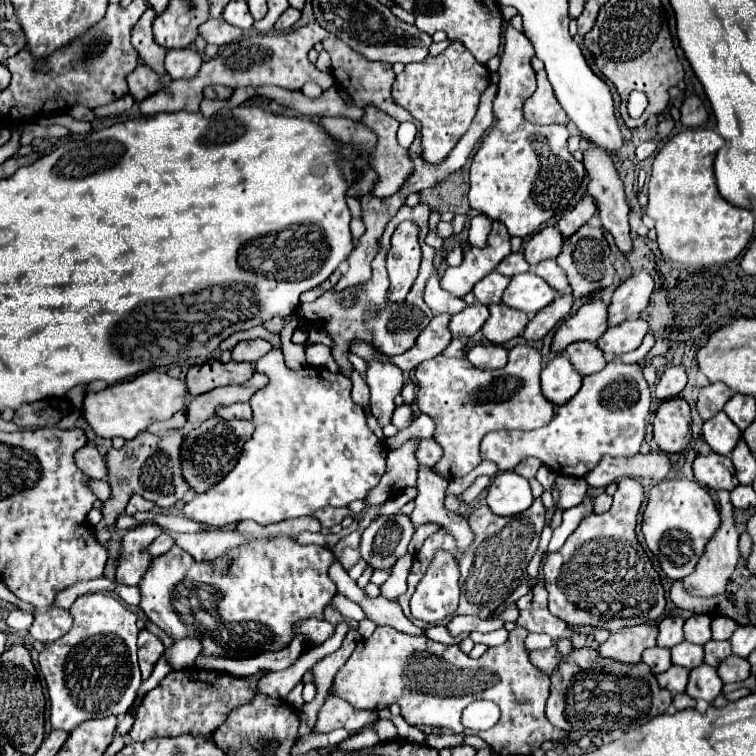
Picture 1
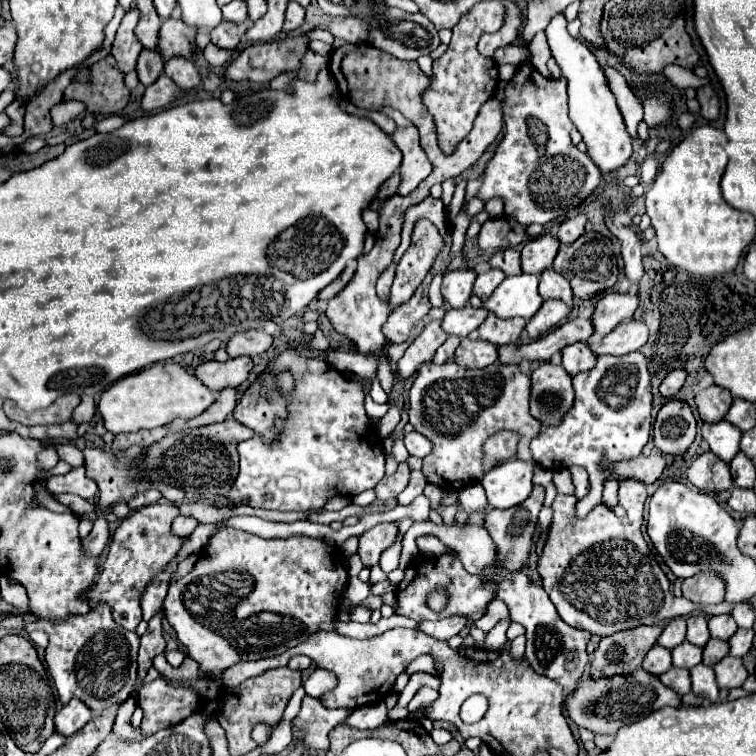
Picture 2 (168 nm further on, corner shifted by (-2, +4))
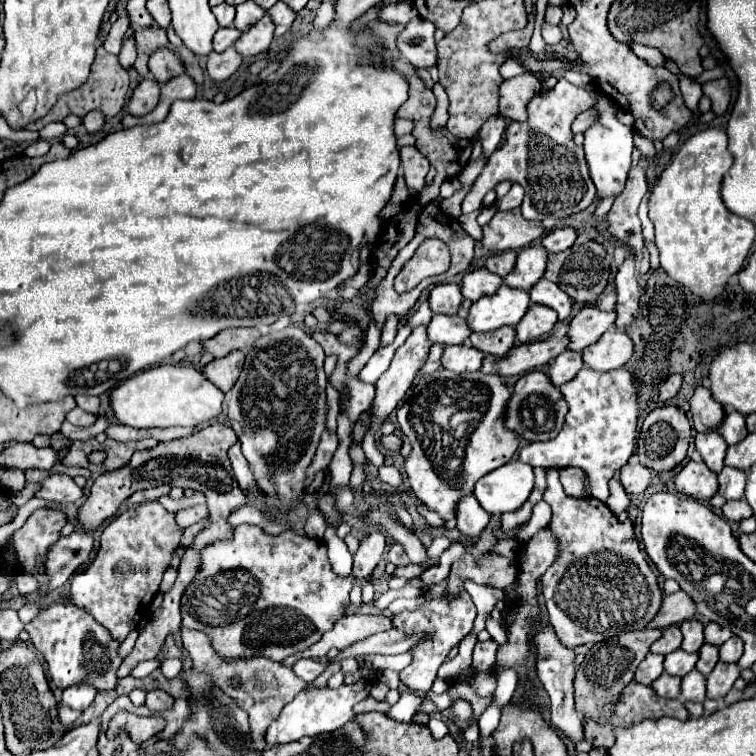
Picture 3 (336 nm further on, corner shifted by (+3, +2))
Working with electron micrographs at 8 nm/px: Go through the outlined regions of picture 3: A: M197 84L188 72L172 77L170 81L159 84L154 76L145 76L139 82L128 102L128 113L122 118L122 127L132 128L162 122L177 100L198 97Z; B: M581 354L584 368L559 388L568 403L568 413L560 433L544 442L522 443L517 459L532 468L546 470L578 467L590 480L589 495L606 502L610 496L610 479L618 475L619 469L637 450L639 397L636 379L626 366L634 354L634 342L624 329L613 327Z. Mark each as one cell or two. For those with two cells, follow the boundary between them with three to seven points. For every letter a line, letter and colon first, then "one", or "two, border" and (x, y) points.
A: two, border (161, 84), (158, 101), (151, 110), (143, 115), (128, 113)
B: two, border (625, 365), (610, 370), (598, 370), (585, 366)

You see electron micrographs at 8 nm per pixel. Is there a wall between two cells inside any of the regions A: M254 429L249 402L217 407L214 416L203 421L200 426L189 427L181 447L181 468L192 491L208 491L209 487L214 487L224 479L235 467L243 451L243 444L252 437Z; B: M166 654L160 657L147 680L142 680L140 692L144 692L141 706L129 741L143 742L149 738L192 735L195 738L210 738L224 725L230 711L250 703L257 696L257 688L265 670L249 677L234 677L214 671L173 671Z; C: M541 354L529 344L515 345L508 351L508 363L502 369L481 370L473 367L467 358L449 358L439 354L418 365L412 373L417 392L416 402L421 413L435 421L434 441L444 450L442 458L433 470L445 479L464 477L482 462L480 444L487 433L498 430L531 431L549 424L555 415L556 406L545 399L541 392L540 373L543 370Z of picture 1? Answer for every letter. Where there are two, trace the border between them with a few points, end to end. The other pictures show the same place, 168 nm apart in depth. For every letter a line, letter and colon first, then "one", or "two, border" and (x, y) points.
A: two, border (214, 416), (227, 420), (235, 418), (251, 420)
B: two, border (172, 671), (158, 683), (144, 694)
C: one

